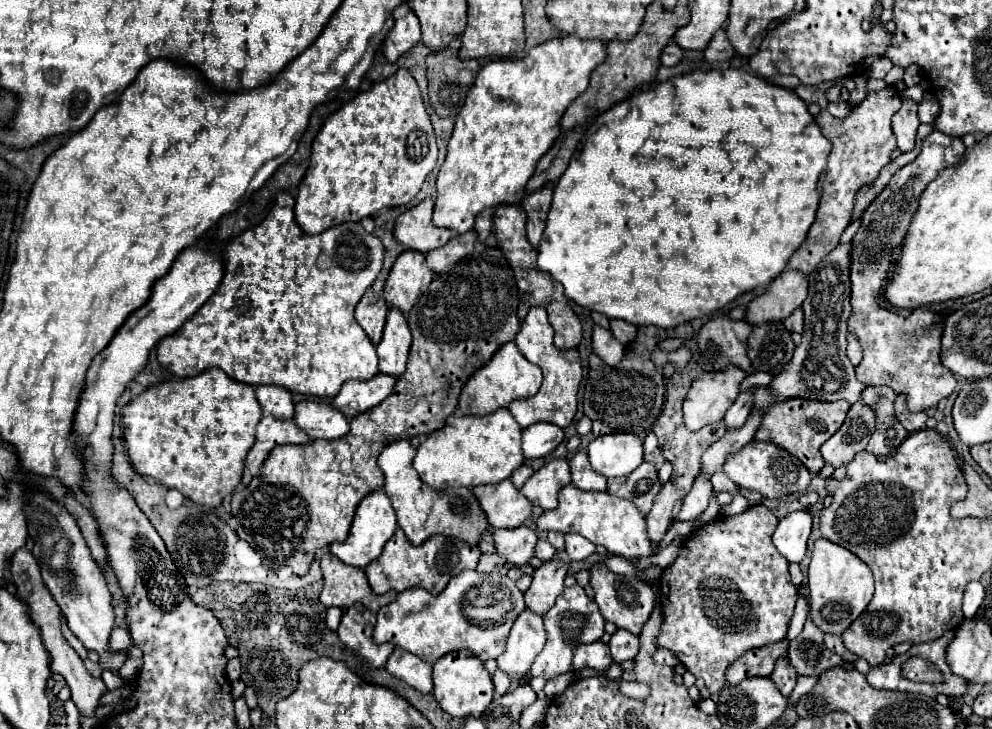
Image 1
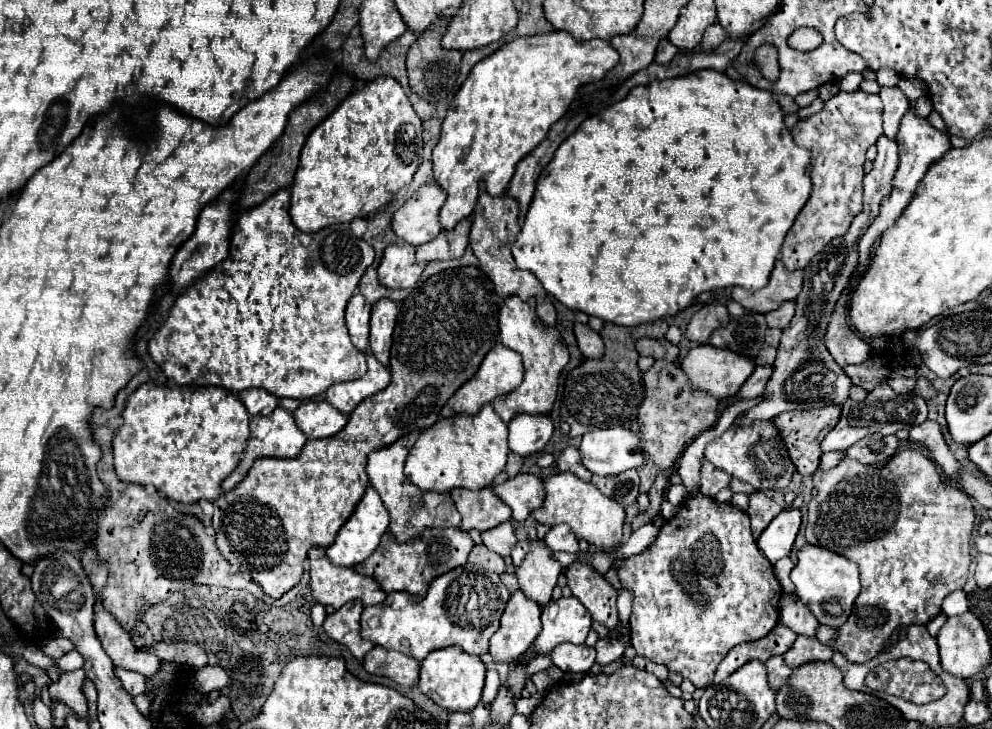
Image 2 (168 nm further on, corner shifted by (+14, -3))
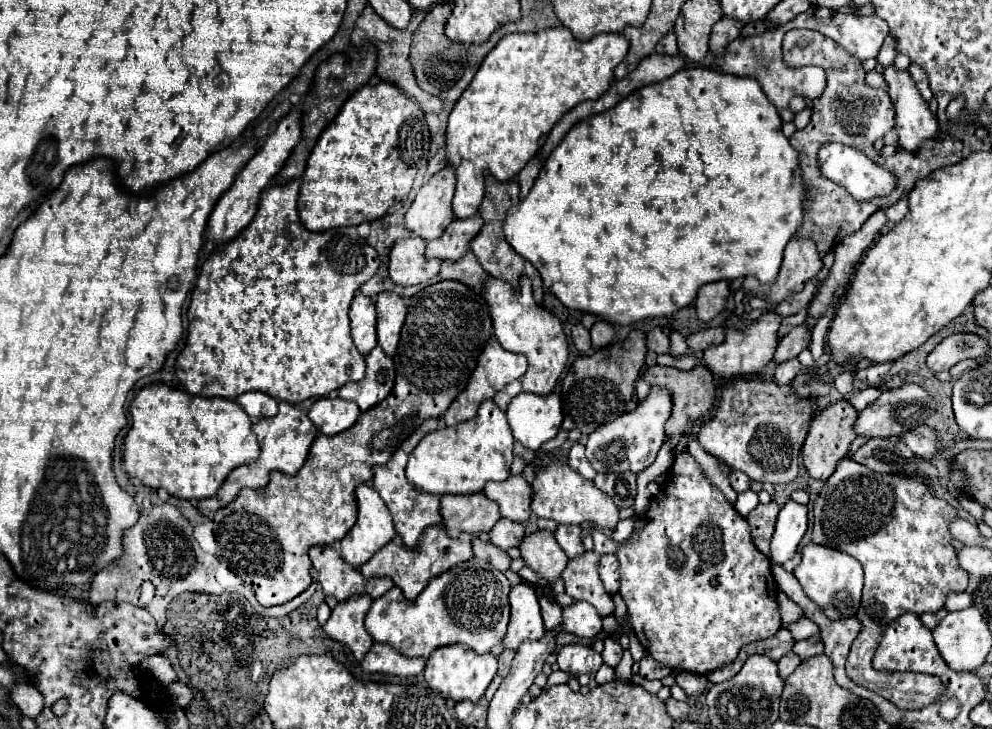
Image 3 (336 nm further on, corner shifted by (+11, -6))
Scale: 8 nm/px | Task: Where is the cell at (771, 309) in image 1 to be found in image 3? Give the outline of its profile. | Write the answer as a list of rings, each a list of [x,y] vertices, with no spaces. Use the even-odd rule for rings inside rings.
[[[793,236],[793,240],[789,240],[785,248],[785,258],[777,274],[777,280],[773,284],[759,284],[753,276],[747,276],[743,288],[759,296],[767,294],[769,304],[779,304],[791,294],[801,292],[805,282],[815,278],[821,268],[823,262],[821,256],[817,256],[817,248],[813,240],[801,240]]]

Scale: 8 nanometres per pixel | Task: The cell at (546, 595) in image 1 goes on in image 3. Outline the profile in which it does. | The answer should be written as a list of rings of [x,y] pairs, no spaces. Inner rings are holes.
[[[537,530],[525,536],[519,550],[525,560],[525,566],[547,578],[549,584],[553,584],[561,576],[569,560],[565,552],[561,552],[561,546],[549,530]]]

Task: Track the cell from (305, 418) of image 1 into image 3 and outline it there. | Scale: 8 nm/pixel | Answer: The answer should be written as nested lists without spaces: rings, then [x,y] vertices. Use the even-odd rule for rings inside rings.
[[[321,398],[309,410],[309,418],[313,420],[313,424],[317,424],[317,428],[327,436],[351,428],[357,422],[359,414],[359,406],[353,400],[343,398]]]

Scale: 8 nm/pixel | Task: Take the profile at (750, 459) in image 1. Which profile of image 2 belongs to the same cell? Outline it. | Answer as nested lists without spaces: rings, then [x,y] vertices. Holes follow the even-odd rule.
[[[756,421],[750,427],[732,425],[728,431],[724,431],[718,439],[714,439],[706,447],[704,455],[714,467],[726,471],[734,479],[750,483],[756,491],[762,491],[762,493],[776,491],[776,489],[784,491],[790,485],[792,473],[796,471],[778,431],[770,421]]]

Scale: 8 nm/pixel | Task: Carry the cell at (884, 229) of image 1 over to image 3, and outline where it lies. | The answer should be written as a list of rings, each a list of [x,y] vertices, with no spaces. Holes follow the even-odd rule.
[[[889,64],[885,70],[883,70],[883,80],[887,82],[887,92],[895,104],[895,110],[897,110],[897,124],[895,124],[895,130],[899,132],[899,144],[901,148],[909,150],[909,152],[915,152],[923,142],[927,140],[935,140],[937,132],[939,132],[939,124],[937,124],[937,118],[935,114],[931,114],[927,102],[921,98],[909,70],[897,70],[895,64]]]

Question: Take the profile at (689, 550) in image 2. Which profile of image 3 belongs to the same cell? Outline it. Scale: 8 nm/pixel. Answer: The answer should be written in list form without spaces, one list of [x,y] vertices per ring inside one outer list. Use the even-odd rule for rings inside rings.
[[[689,450],[675,456],[667,482],[651,498],[647,512],[635,520],[643,520],[645,526],[615,552],[621,568],[619,594],[627,602],[635,636],[657,662],[693,674],[709,674],[733,662],[741,646],[765,640],[781,628],[769,558],[755,548],[747,520],[737,514],[719,488],[711,486]]]

